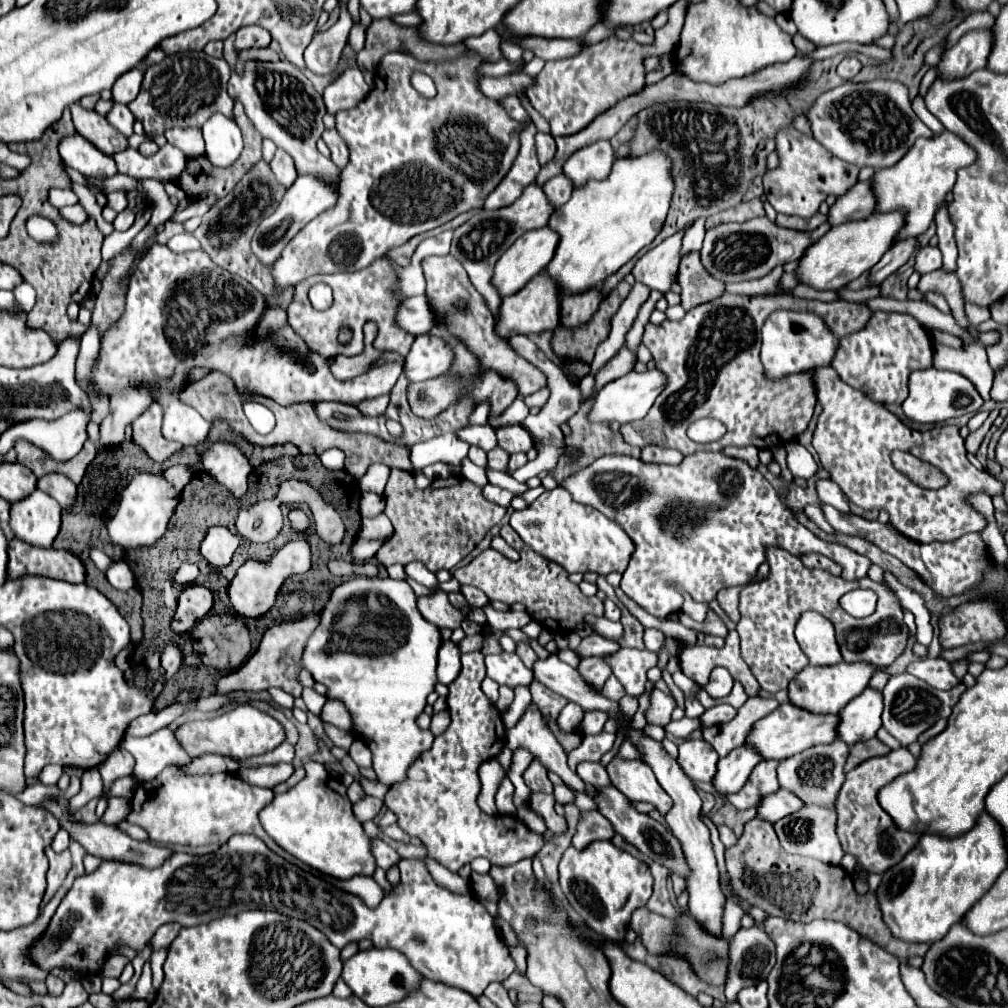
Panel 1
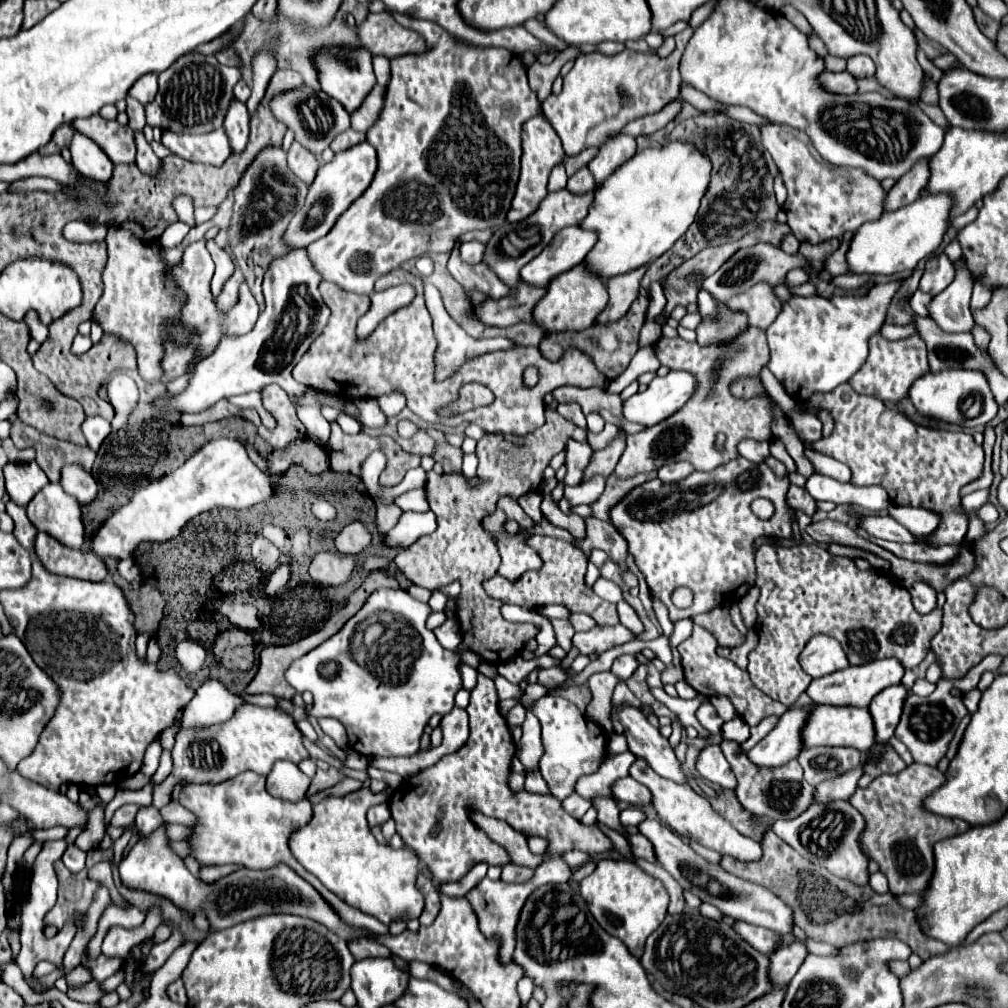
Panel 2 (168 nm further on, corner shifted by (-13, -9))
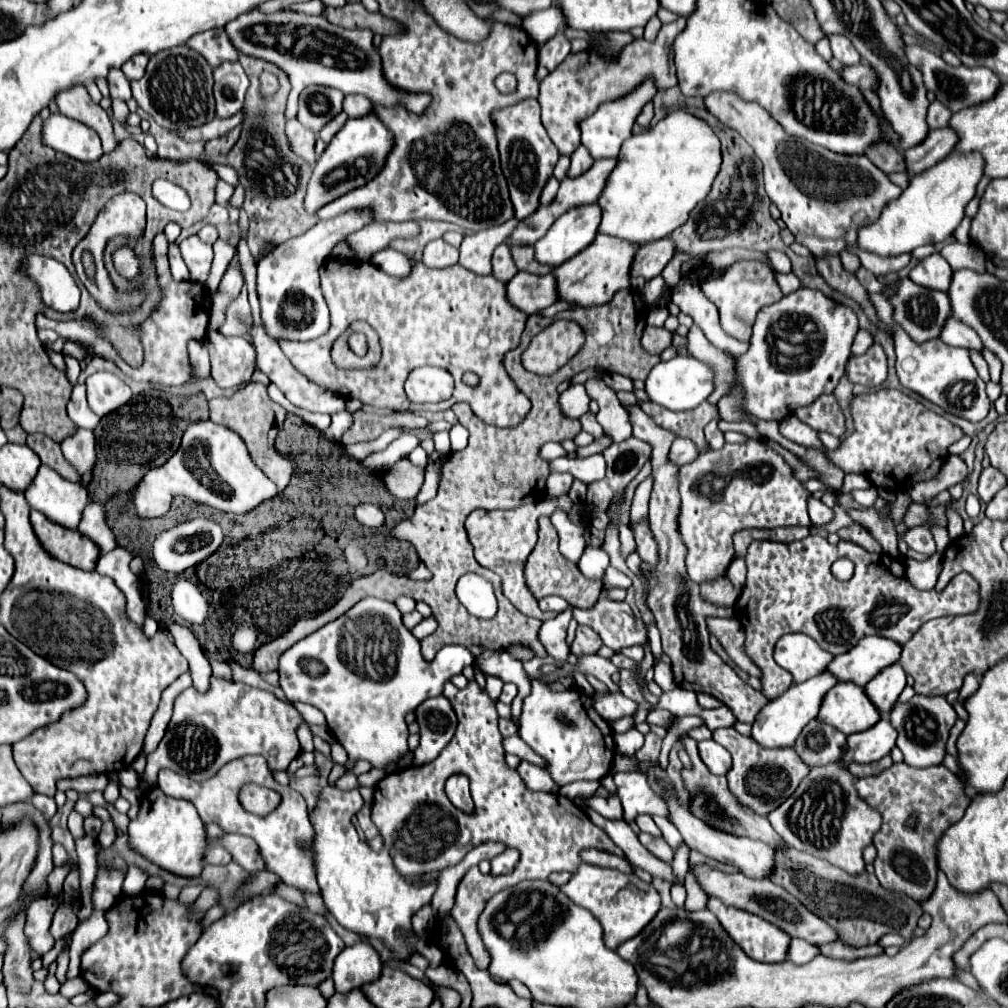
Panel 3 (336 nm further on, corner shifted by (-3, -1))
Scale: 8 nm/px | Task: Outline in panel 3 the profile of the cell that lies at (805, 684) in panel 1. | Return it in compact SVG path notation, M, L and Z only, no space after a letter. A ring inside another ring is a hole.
M863 637L849 653L833 657L829 671L837 675L839 681L853 681L857 685L867 685L881 669L899 661L901 645L889 641L887 637Z

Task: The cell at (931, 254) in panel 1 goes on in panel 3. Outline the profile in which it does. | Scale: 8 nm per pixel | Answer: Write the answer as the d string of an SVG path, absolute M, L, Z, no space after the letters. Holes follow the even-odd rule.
M933 253L933 255L921 259L909 273L909 277L917 285L937 289L937 291L949 289L951 275L953 275L953 269L949 267L949 263L939 253Z

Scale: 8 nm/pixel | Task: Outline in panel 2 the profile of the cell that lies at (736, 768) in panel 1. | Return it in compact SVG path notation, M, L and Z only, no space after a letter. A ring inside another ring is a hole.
M813 705L805 709L789 709L781 715L777 727L755 745L747 757L759 767L779 767L801 753L801 727Z

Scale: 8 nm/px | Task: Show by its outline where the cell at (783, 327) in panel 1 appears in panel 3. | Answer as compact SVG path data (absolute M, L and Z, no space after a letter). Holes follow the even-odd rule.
M799 289L791 295L785 295L771 307L763 307L753 325L749 351L735 359L737 387L743 393L741 411L763 421L781 421L781 409L787 407L787 411L795 411L811 405L819 395L833 393L839 379L845 375L845 365L851 357L851 343L857 331L859 325L855 313L849 307L827 299L821 291Z

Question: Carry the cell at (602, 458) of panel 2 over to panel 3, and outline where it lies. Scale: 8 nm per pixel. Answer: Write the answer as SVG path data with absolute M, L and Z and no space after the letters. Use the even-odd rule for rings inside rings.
M589 379L585 383L587 393L591 399L595 399L599 403L599 413L597 413L597 421L599 425L605 429L605 433L615 441L625 441L631 437L631 421L629 421L629 413L623 409L623 405L619 403L617 395L613 389L609 389L603 379Z

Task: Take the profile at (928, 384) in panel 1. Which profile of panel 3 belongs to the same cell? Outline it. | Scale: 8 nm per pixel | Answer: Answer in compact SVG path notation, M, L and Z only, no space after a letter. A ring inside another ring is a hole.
M871 295L871 301L877 307L879 319L883 319L895 331L893 339L895 339L895 353L897 353L897 377L899 377L901 385L919 393L927 401L943 407L945 411L955 413L957 417L963 417L967 421L985 419L991 403L985 395L985 383L981 381L981 377L977 375L977 371L969 359L969 351L949 347L939 339L917 345L903 333L903 329L899 325L895 325L891 321L891 305L885 299L881 299L881 295Z

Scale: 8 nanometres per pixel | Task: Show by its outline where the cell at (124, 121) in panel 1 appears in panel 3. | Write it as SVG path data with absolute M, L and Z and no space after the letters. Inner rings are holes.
M109 69L107 81L109 81L109 91L111 91L113 99L123 99L123 101L131 99L129 79L123 75L121 69Z

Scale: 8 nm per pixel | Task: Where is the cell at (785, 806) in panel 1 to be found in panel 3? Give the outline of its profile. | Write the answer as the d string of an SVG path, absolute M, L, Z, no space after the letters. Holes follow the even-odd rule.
M883 717L877 725L873 725L867 731L853 733L847 737L849 749L843 757L845 763L857 761L857 763L873 763L881 757L889 755L889 751L895 747L897 731L889 723L887 717Z

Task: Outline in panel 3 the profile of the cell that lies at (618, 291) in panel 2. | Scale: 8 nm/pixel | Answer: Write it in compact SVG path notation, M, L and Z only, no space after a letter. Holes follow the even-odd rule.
M663 237L661 241L651 241L641 245L641 249L635 255L633 267L631 267L631 275L641 275L645 279L657 277L661 275L661 271L665 269L665 265L671 261L671 257L675 255L675 245L669 237Z

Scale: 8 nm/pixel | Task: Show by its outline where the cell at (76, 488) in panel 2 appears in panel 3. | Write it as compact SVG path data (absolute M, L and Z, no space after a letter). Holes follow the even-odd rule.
M75 429L75 433L61 443L61 449L65 459L79 473L85 473L95 465L95 437L89 429Z

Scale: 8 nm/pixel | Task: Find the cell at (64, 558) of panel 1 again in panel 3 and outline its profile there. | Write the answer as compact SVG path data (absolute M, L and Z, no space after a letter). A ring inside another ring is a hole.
M31 509L31 525L49 555L83 571L95 569L101 551L89 537L81 535L77 529L61 529L61 525L53 525L53 521L41 517L35 509Z

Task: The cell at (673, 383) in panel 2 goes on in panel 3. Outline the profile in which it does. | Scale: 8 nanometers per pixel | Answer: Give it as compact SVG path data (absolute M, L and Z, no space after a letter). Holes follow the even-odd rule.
M677 355L669 361L661 361L657 363L647 381L645 381L645 391L649 393L651 401L657 405L663 405L671 411L687 411L697 407L699 403L703 403L711 393L713 393L713 377L715 371L711 365L691 357L691 355Z

